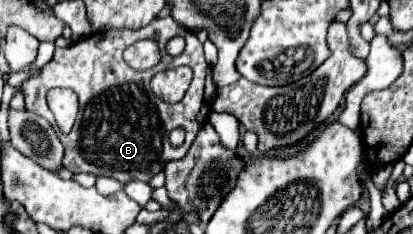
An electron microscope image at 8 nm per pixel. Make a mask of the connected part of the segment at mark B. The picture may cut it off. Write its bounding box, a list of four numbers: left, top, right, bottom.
[23,17,215,183]

